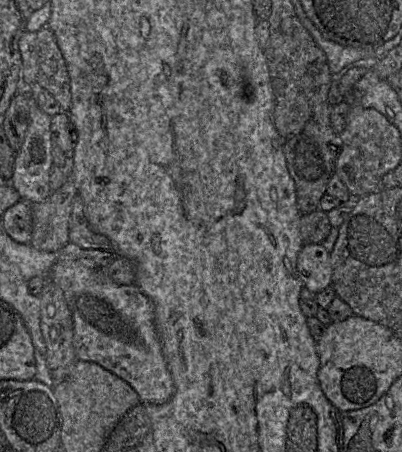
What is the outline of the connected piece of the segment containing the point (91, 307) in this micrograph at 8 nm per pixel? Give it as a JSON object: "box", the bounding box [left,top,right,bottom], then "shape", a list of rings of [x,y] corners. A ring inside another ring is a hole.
{"box":[48,260,175,404],"shape":[[[58,260],[48,278],[63,291],[74,324],[73,345],[78,359],[95,362],[126,381],[139,395],[140,403],[163,404],[175,393],[175,384],[168,369],[155,328],[155,305],[137,285],[119,285],[91,264],[78,260]]]}

